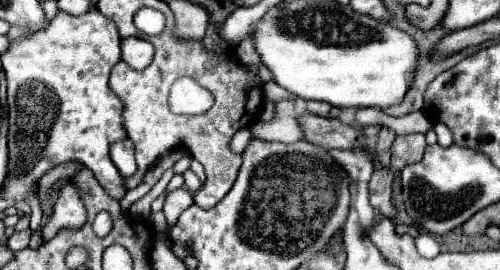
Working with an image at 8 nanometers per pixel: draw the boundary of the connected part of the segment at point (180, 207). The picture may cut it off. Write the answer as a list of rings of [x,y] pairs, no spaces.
[[[178,188],[178,190],[172,190],[166,198],[166,204],[164,204],[164,216],[168,222],[176,222],[178,216],[188,208],[192,206],[192,194],[186,190],[186,188]]]

